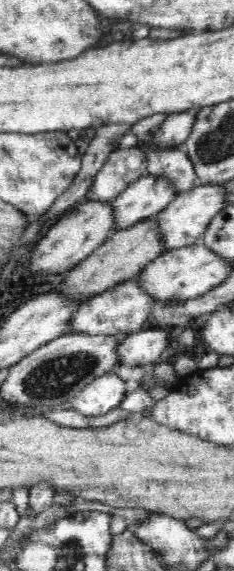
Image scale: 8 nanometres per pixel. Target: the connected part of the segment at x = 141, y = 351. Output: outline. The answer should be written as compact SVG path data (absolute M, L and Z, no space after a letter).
M150 328L129 334L118 344L117 356L121 364L153 368L160 356L174 341L174 334L160 328Z

